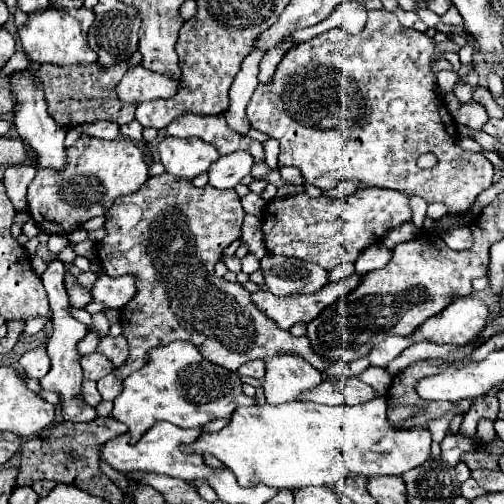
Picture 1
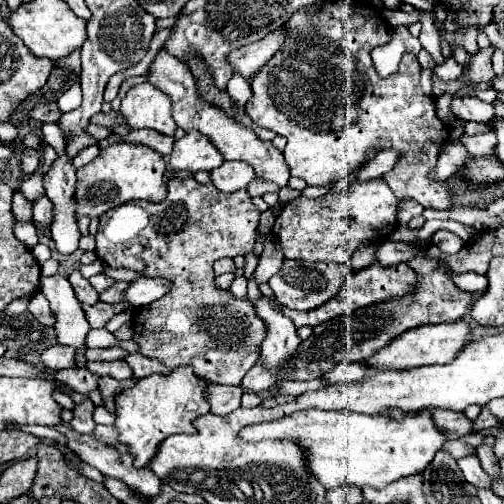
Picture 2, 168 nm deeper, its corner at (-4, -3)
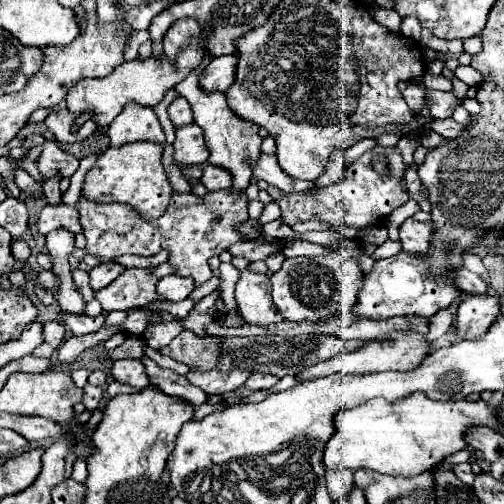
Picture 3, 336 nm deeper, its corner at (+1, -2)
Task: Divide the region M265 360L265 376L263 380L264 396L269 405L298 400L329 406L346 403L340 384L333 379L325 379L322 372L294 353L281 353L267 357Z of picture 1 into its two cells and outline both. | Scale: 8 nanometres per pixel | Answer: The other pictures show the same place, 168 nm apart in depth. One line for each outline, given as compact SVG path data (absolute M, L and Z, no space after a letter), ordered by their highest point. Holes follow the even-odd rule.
M294 353L276 354L264 360L262 386L269 405L296 400L302 392L314 389L324 378L322 372Z
M325 379L319 383L314 389L302 392L296 400L301 402L313 402L325 404L329 406L341 405L346 403L346 399L341 390L340 384L334 382L333 379Z

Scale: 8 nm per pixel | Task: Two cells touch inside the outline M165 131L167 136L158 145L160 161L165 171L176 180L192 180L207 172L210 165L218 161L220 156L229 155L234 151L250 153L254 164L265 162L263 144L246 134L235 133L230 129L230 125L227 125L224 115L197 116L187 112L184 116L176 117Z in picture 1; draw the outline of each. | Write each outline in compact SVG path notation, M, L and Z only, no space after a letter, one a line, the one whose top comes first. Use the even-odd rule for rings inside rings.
M187 112L184 116L176 117L165 131L167 136L179 139L199 137L207 144L213 145L220 156L240 150L250 153L254 164L265 162L263 144L246 134L235 133L233 129L230 129L230 125L227 125L224 115L197 116Z
M166 136L158 147L161 164L176 180L194 179L207 172L220 157L213 145L199 137L179 139Z

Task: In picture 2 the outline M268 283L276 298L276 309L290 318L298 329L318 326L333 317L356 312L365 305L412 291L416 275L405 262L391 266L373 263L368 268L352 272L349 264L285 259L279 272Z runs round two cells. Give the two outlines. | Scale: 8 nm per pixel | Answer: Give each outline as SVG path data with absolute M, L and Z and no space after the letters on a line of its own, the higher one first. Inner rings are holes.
M285 259L279 272L275 273L268 283L274 292L276 303L292 310L309 311L338 294L351 273L349 264Z
M405 262L393 264L391 266L373 263L373 265L368 268L362 268L362 270L358 272L352 272L349 275L349 279L342 284L342 288L340 288L338 294L329 299L328 302L324 302L321 306L317 306L314 310L298 311L286 308L279 303L275 305L278 312L290 318L297 329L304 326L314 327L323 324L323 322L333 317L356 312L356 310L365 307L365 305L374 304L377 301L388 300L392 296L398 296L412 291L415 283L415 272Z

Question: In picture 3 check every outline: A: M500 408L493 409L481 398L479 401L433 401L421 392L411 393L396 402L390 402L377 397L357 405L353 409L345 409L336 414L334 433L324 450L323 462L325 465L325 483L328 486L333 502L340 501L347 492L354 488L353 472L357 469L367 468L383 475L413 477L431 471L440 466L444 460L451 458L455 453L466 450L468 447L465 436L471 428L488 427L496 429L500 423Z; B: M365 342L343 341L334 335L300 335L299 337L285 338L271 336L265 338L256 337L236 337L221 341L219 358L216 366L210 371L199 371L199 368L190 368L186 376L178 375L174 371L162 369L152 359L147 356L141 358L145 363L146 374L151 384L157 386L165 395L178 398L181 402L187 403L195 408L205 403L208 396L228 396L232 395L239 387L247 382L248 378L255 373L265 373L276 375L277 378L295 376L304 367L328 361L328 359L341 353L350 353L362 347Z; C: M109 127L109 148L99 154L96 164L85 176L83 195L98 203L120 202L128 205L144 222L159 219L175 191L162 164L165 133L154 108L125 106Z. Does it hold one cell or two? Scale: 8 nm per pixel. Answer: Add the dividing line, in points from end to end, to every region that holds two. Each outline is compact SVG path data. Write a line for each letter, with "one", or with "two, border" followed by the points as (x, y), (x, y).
A: two, border (325, 470), (344, 466), (352, 472)
B: two, border (184, 377), (197, 386), (209, 395)
C: two, border (162, 144), (151, 141), (134, 141), (121, 146), (109, 147)

